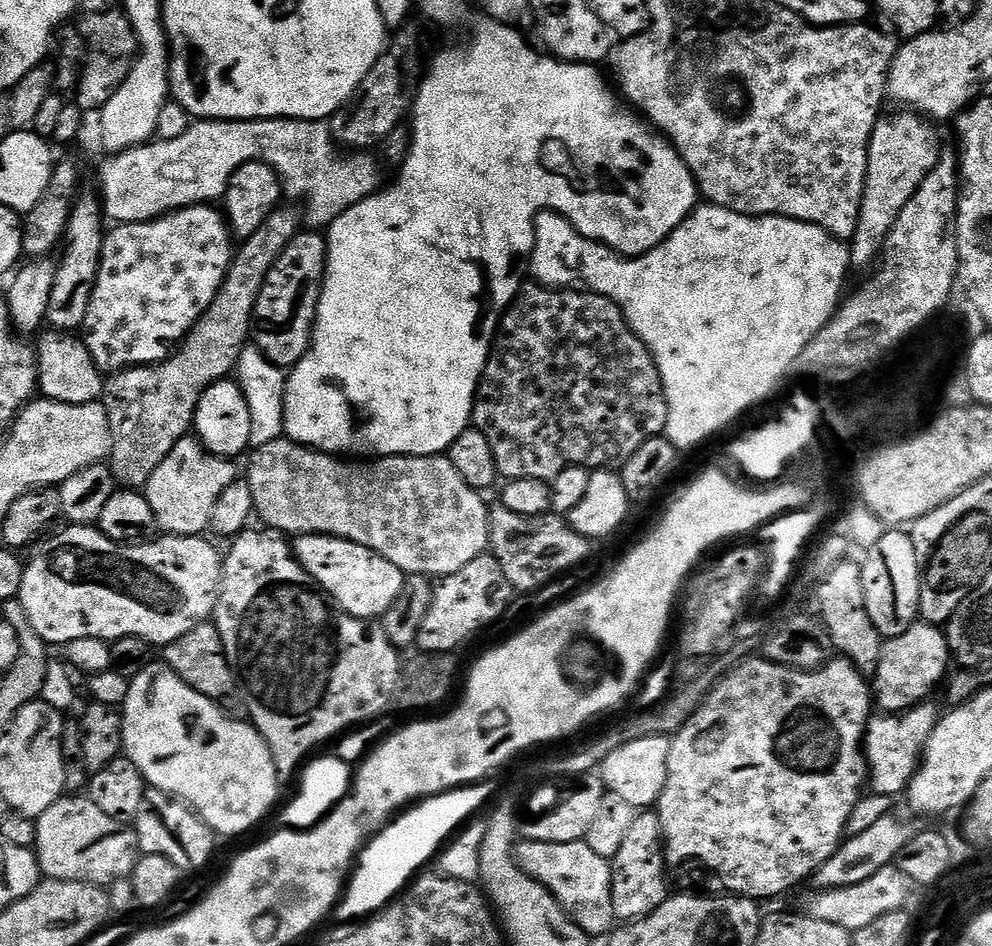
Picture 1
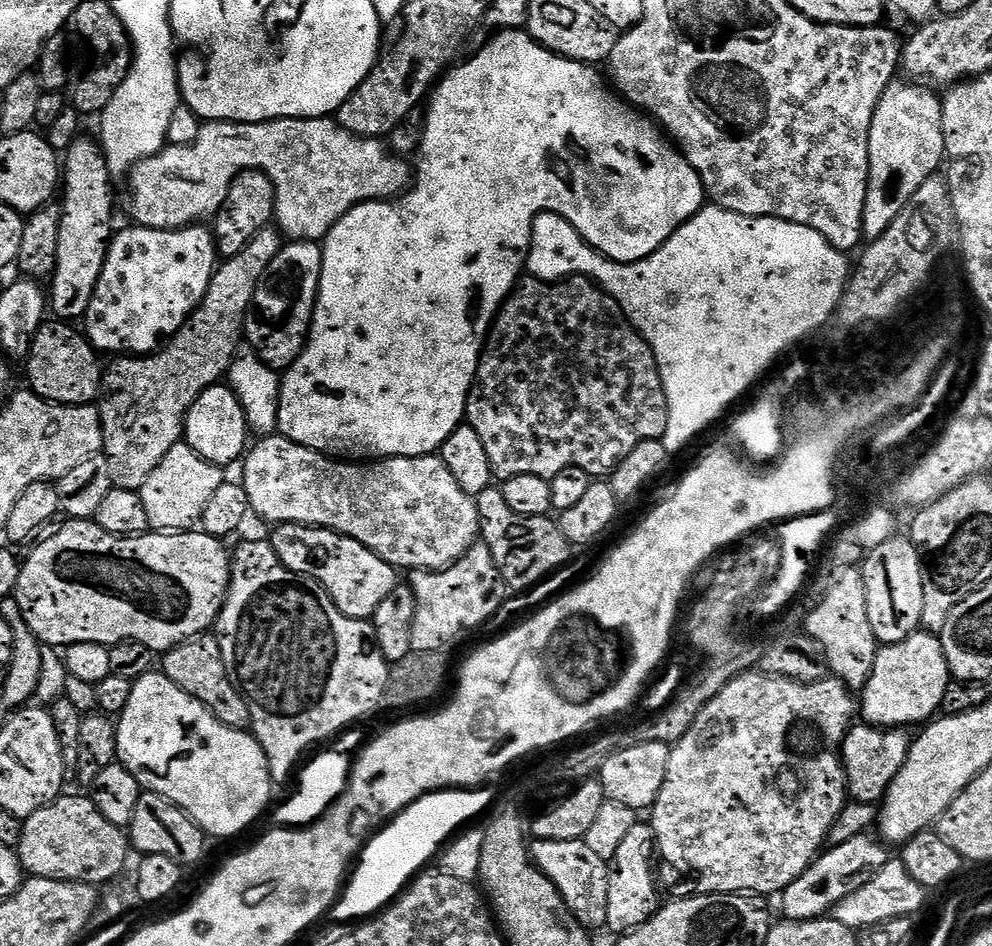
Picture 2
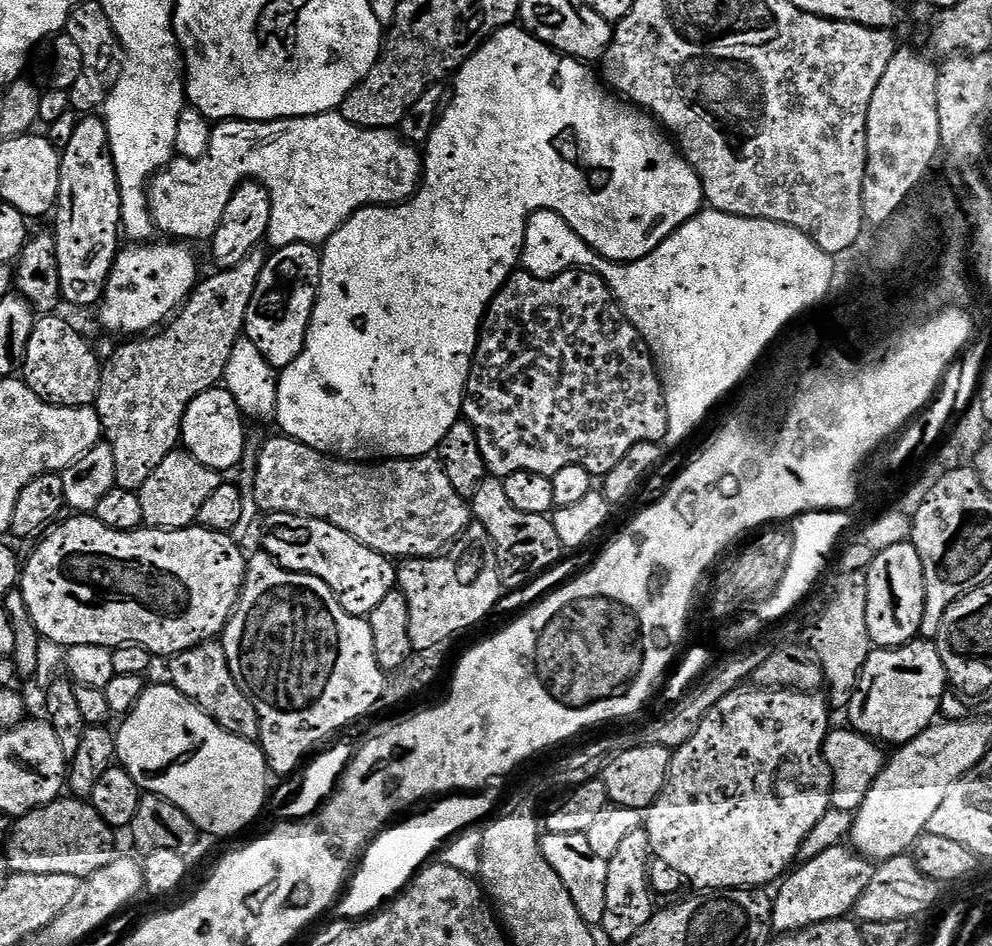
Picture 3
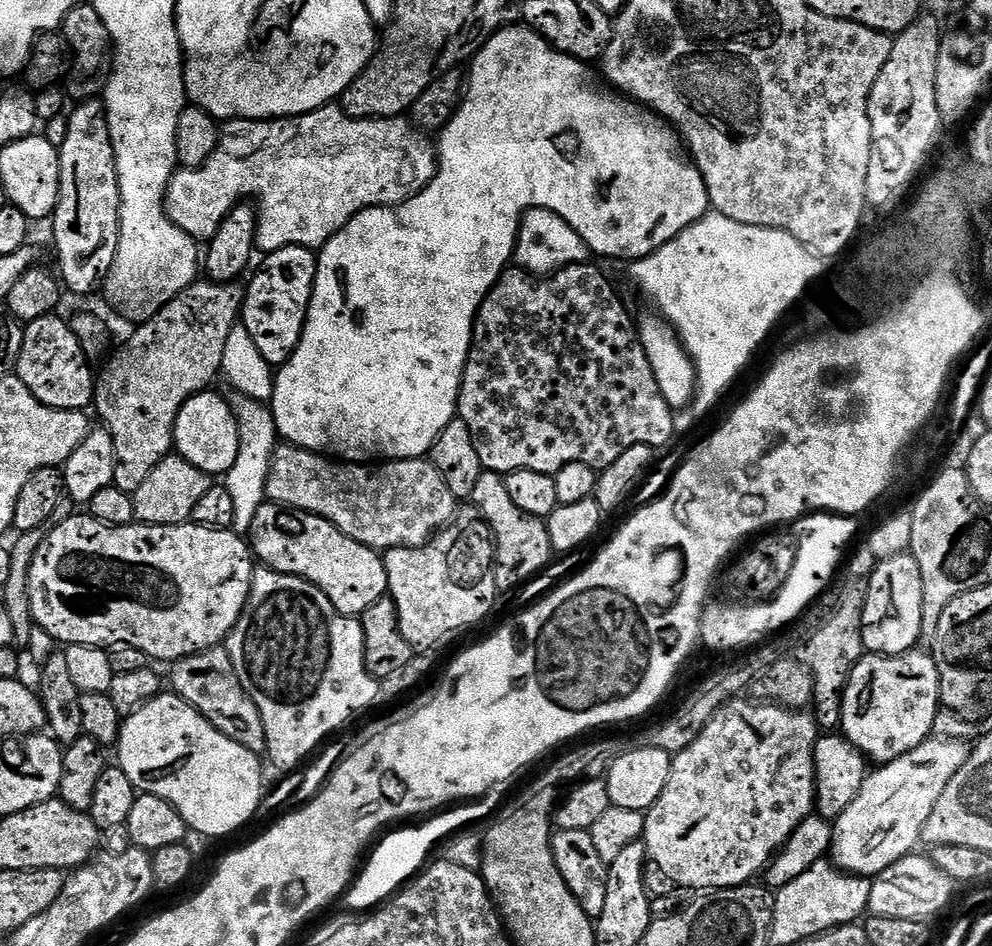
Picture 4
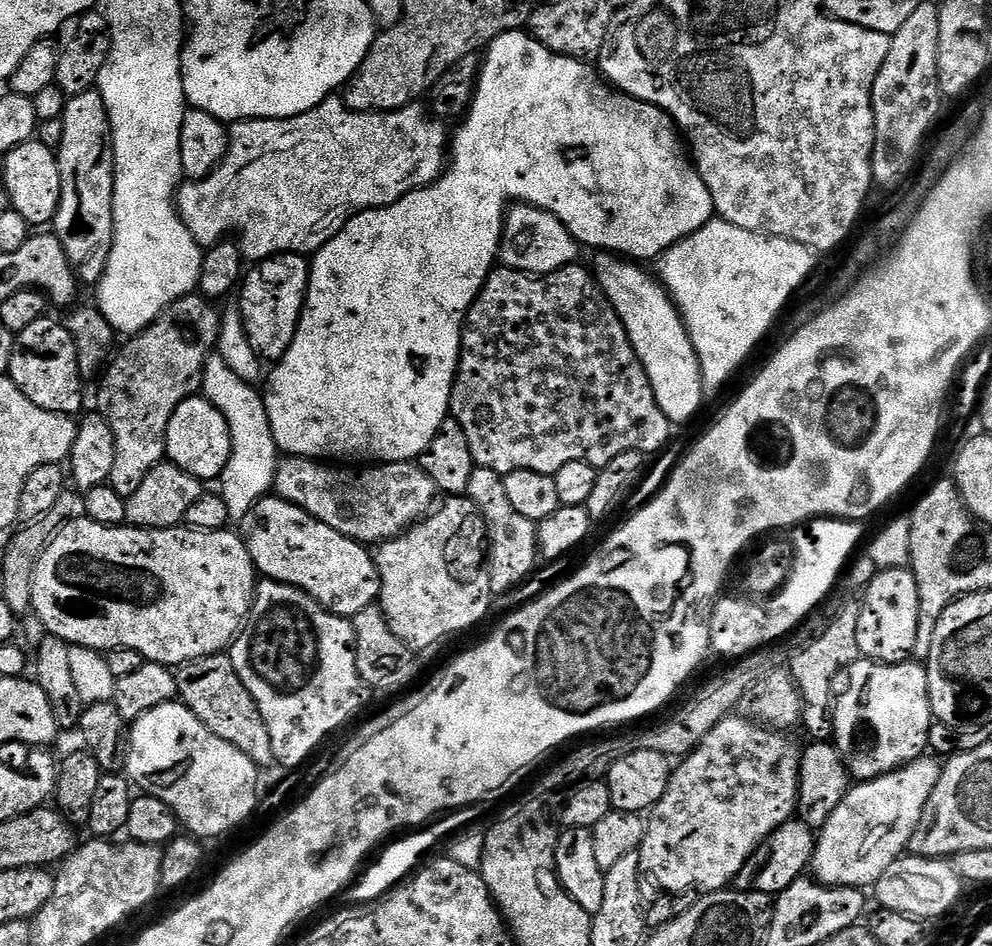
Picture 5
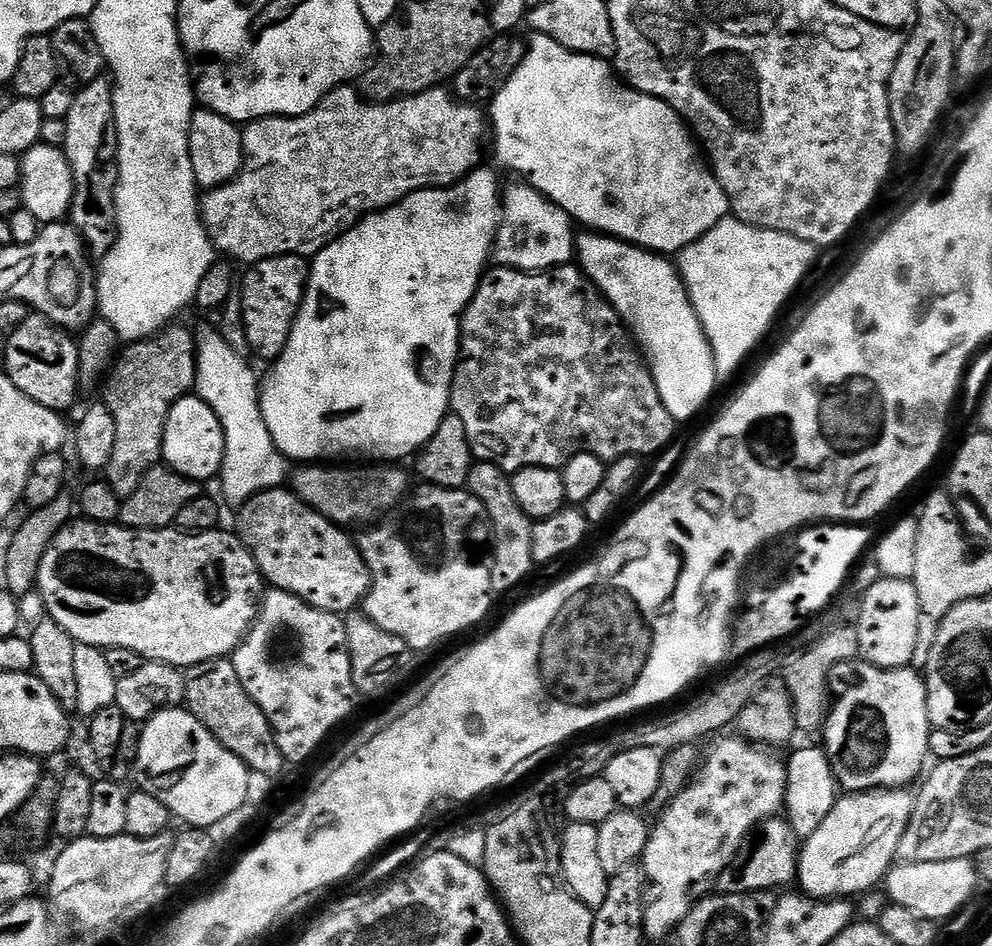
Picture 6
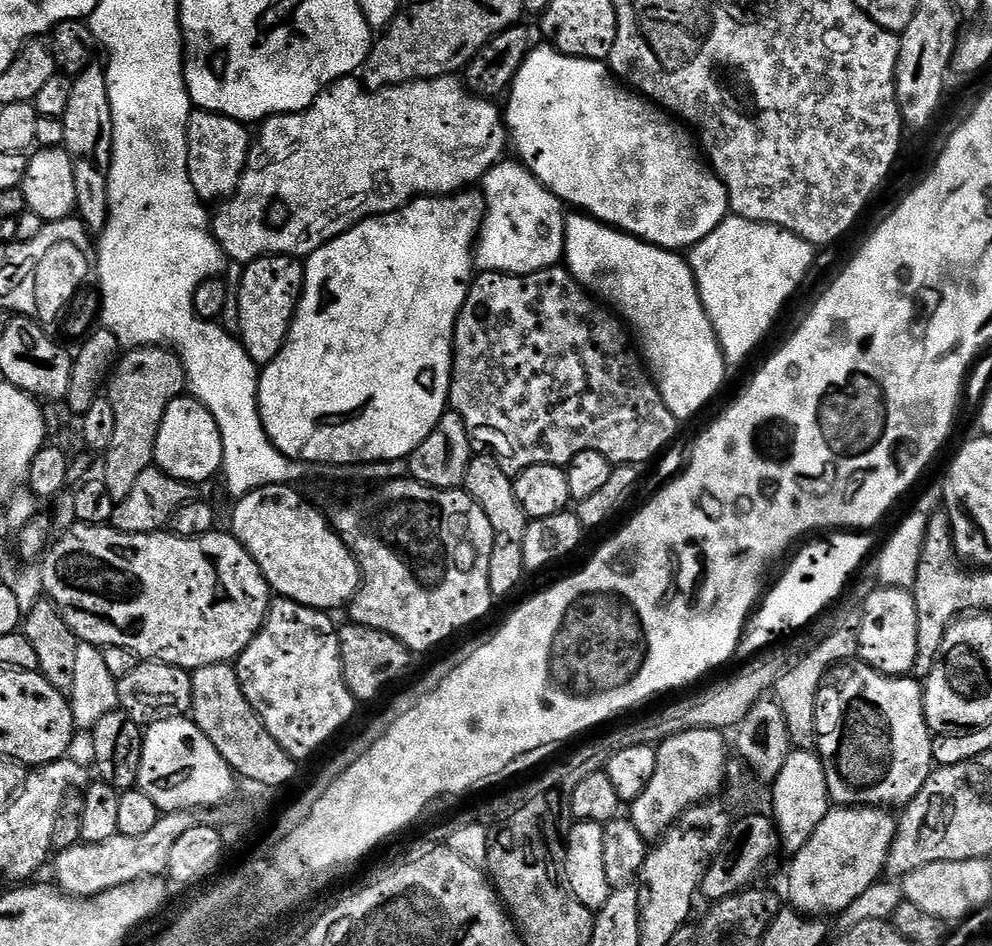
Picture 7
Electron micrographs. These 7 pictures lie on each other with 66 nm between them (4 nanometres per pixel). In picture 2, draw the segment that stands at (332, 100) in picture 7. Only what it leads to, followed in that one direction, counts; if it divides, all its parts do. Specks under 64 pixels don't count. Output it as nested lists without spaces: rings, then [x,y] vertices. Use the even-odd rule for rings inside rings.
[[[317,118],[315,120],[264,120],[260,124],[237,124],[235,122],[208,122],[201,127],[198,138],[190,146],[166,146],[158,154],[138,162],[127,177],[128,183],[128,208],[137,225],[141,228],[157,228],[158,230],[170,230],[171,228],[186,228],[189,224],[208,222],[220,211],[222,202],[226,202],[230,186],[239,172],[246,170],[258,170],[274,182],[276,191],[275,223],[281,233],[292,242],[320,242],[327,236],[330,229],[344,217],[350,210],[357,208],[359,204],[369,204],[371,200],[391,200],[409,191],[414,180],[414,172],[409,161],[403,156],[396,155],[391,147],[383,139],[370,136],[355,136],[350,130],[346,130],[337,124],[332,118]]]

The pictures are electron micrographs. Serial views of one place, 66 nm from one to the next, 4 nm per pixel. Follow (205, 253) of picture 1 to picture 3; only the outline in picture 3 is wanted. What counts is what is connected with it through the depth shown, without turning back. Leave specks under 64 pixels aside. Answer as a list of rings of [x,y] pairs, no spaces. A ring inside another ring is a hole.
[[[132,242],[121,247],[116,253],[116,261],[104,283],[104,294],[100,298],[100,324],[108,332],[121,332],[124,338],[136,338],[141,334],[151,333],[159,329],[179,309],[195,290],[201,279],[200,264],[191,252],[189,245],[184,242]]]

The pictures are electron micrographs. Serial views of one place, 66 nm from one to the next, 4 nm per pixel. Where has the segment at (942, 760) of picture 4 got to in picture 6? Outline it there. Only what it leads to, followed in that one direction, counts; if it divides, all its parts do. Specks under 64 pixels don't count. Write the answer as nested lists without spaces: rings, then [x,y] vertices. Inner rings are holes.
[[[907,787],[890,788],[874,792],[854,792],[844,794],[826,814],[822,826],[814,830],[803,841],[800,850],[800,864],[796,868],[799,891],[814,900],[838,900],[856,898],[870,893],[887,877],[896,860],[898,842],[902,842],[902,834],[906,834],[906,826],[914,814],[916,796],[908,793]]]

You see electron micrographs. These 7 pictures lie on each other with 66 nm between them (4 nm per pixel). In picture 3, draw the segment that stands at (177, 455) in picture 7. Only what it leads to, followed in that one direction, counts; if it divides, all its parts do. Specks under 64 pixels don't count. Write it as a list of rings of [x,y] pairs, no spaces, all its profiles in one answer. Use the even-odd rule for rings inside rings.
[[[217,386],[198,394],[184,415],[180,427],[180,439],[183,451],[190,453],[202,466],[221,474],[227,474],[231,468],[240,464],[244,456],[244,424],[246,418],[223,386]]]

